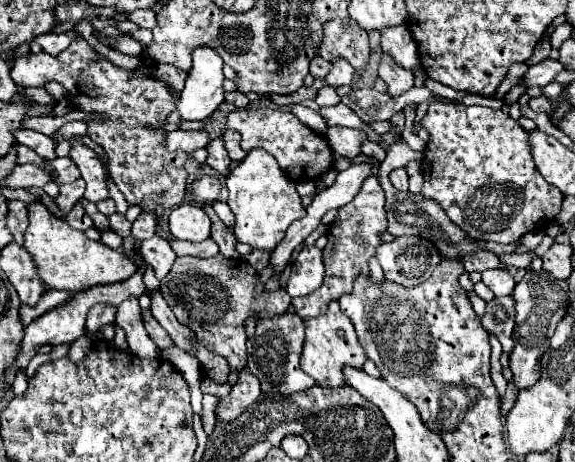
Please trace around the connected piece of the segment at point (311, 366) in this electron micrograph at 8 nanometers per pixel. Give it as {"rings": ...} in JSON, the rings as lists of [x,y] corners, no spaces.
{"rings":[[[329,303],[329,309],[325,315],[319,315],[315,319],[305,319],[305,345],[301,353],[301,369],[311,375],[321,387],[341,387],[345,383],[343,367],[351,365],[357,369],[363,369],[363,363],[367,361],[367,355],[363,347],[357,341],[357,331],[353,323],[347,319],[347,315],[339,309],[339,303]]]}

